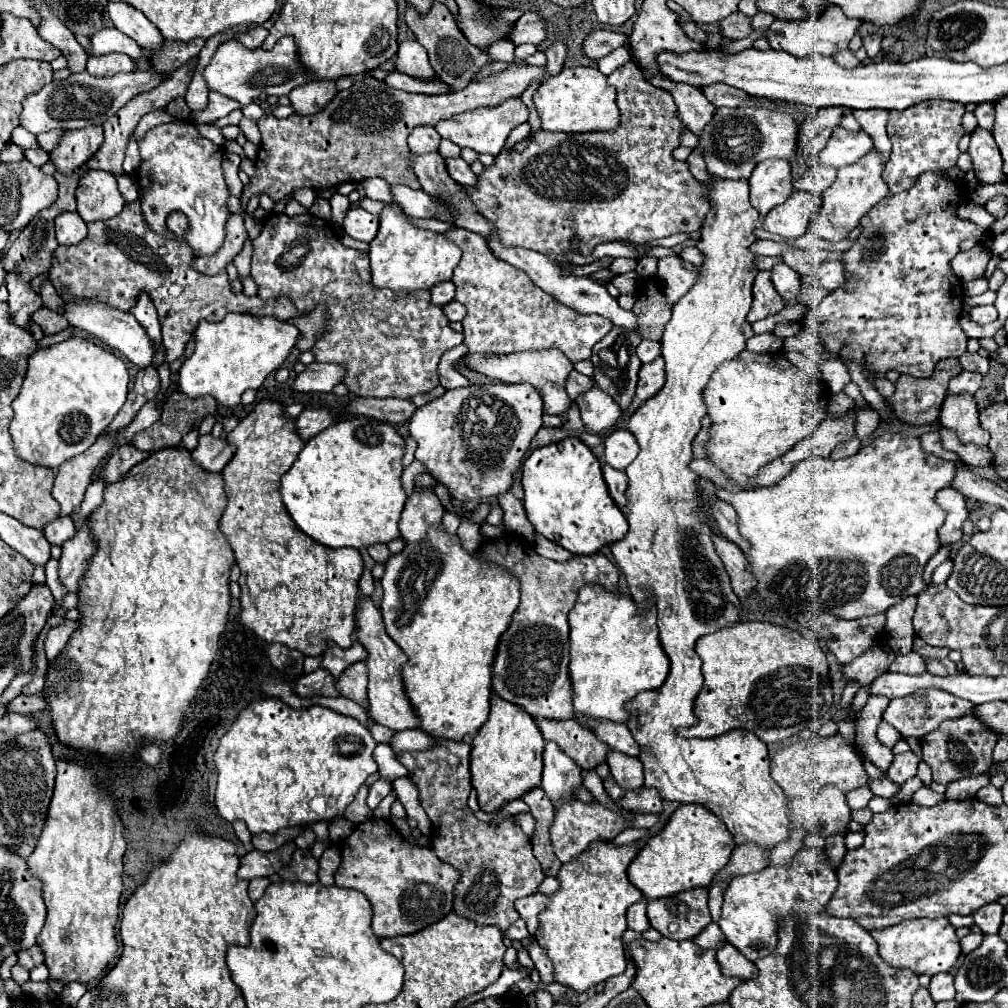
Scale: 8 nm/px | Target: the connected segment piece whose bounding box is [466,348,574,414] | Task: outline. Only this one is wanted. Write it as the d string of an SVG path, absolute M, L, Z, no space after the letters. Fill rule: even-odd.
M550 348L550 350L540 350L540 352L516 352L516 354L500 354L500 356L480 356L474 354L468 360L468 366L480 374L486 374L490 378L498 378L502 382L510 382L510 384L532 384L534 388L538 388L542 392L542 400L544 400L544 412L546 414L562 414L564 410L570 408L572 400L566 396L566 378L568 374L574 370L572 362L558 350L558 348Z

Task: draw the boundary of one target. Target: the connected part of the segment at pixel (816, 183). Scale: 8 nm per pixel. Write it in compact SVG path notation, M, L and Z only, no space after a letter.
M818 168L806 176L802 176L800 180L794 180L794 188L798 190L808 190L812 194L822 194L832 182L834 182L834 168Z

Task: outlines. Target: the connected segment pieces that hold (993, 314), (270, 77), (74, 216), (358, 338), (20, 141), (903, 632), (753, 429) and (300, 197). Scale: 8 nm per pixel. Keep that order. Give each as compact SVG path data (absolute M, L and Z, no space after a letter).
M974 306L968 314L976 324L990 324L998 318L998 312L994 306Z
M284 36L268 52L264 52L260 48L250 50L244 44L240 44L238 40L226 40L218 46L218 50L214 52L214 58L204 68L202 74L204 74L208 90L218 92L222 96L228 96L228 98L240 102L242 106L250 104L252 100L258 100L260 94L266 94L266 96L290 94L292 88L310 80L308 74L298 64L296 46L292 42L292 36Z
M64 212L56 218L56 240L62 246L78 244L86 238L88 228L78 212Z
M286 214L268 216L260 236L252 240L252 246L252 280L258 284L260 298L270 300L284 296L292 300L300 314L310 314L318 304L326 306L326 330L318 336L312 352L316 362L332 362L344 366L342 382L352 394L366 398L412 398L416 394L432 392L440 384L438 362L446 350L462 344L464 336L448 326L442 308L430 302L430 292L398 296L394 292L374 288L370 284L368 254L342 246L330 224L312 214L300 214L294 218Z
M20 126L12 132L12 142L18 146L24 146L24 148L40 148L36 136L32 136L30 132L24 132L24 128L20 128Z
M916 596L904 598L900 604L886 612L886 634L896 654L908 654L914 644L912 616L916 610Z
M744 350L736 360L720 364L720 368L710 376L702 398L712 420L708 430L710 440L706 442L706 460L714 464L730 484L750 490L754 488L754 480L762 464L770 464L772 460L784 456L818 428L818 424L826 418L830 394L826 386L822 386L818 380L808 380L808 376L790 364L782 354L756 354Z
M300 188L300 190L294 190L294 200L298 200L304 208L310 208L312 204L314 204L314 200L316 200L316 192L314 190L310 190L310 188Z

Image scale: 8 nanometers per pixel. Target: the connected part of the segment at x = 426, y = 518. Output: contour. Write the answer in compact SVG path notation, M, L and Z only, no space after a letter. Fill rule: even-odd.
M434 492L424 494L412 494L406 500L402 520L400 520L400 534L406 542L420 542L424 540L428 528L442 522L444 506L436 498Z

